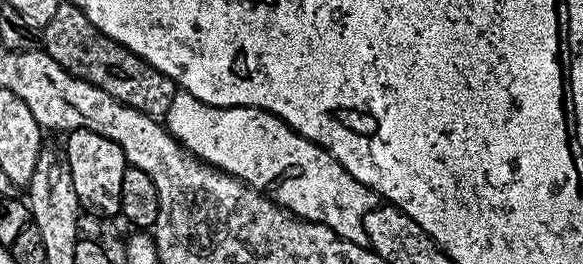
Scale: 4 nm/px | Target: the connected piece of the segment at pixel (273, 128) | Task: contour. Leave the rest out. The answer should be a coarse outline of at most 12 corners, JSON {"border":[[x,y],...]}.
{"border":[[176,92],[184,150],[368,245],[377,195],[252,106]]}

